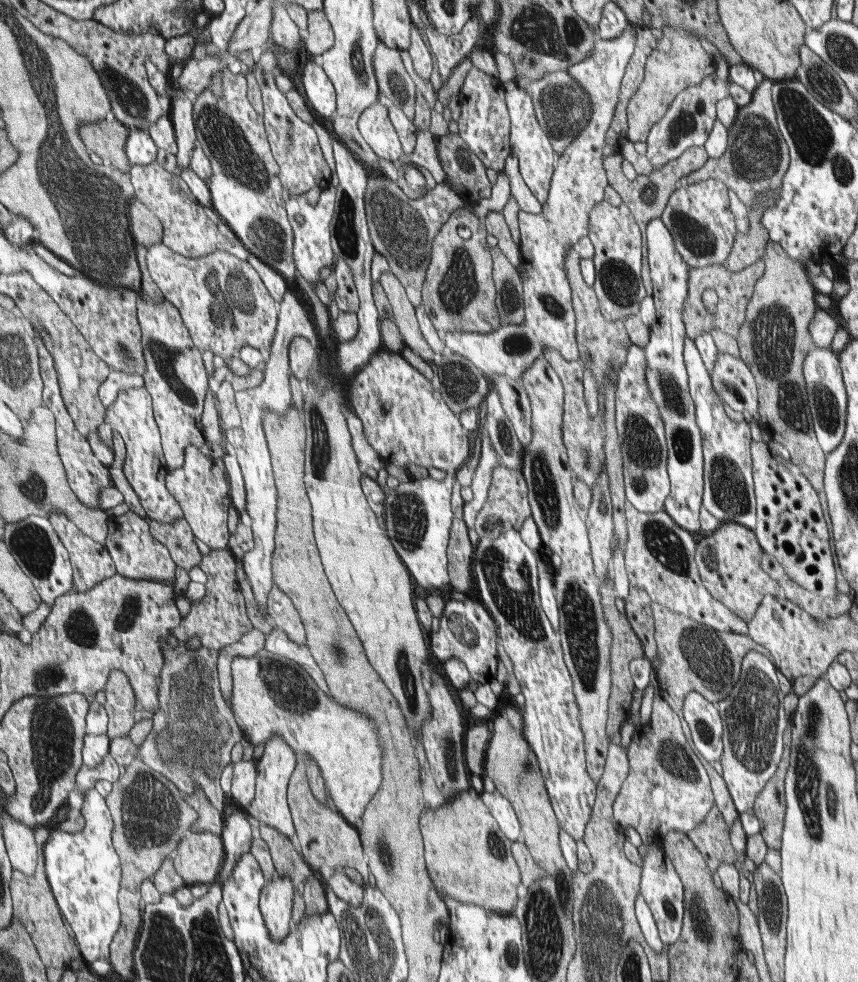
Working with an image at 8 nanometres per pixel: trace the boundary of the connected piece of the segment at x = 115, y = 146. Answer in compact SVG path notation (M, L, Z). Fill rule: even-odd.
M112 117L80 123L80 132L85 144L92 146L92 153L96 152L101 158L109 158L111 164L120 171L130 170L132 164L124 152L129 128L118 119Z

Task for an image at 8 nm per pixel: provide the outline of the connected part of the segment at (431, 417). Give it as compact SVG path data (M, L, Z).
M379 350L359 369L358 376L350 384L350 406L362 421L368 443L382 460L406 470L406 464L412 463L447 474L458 471L470 456L470 440L458 416L440 394L434 394L432 384L398 353L389 351Z

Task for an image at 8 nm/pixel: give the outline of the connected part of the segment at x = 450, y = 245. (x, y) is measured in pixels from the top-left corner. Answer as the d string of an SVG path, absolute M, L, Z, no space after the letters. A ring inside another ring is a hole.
M460 206L450 213L449 220L434 237L421 294L426 314L437 330L490 334L500 329L502 322L496 311L493 260L486 242L487 232L484 221Z

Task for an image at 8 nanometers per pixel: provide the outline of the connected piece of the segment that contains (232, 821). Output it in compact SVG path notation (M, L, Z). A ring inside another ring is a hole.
M234 805L232 814L225 820L225 826L220 836L224 840L227 856L217 881L220 886L223 886L223 882L231 874L232 867L238 861L239 856L251 851L253 835L248 815L246 810Z

